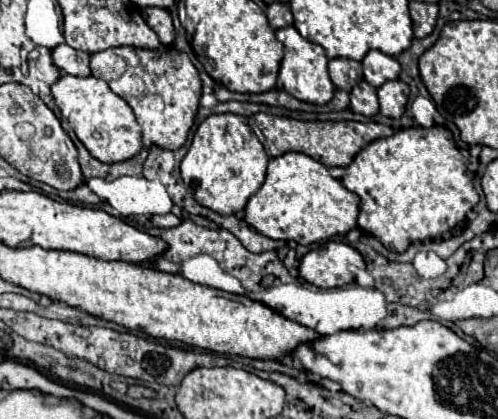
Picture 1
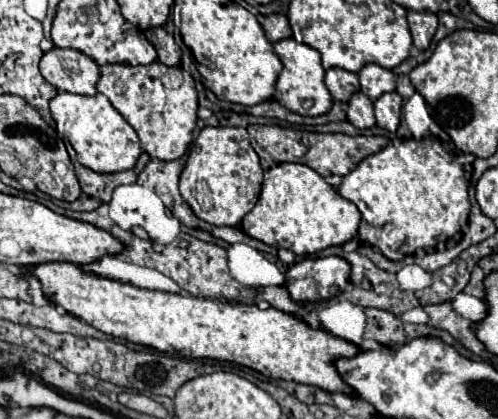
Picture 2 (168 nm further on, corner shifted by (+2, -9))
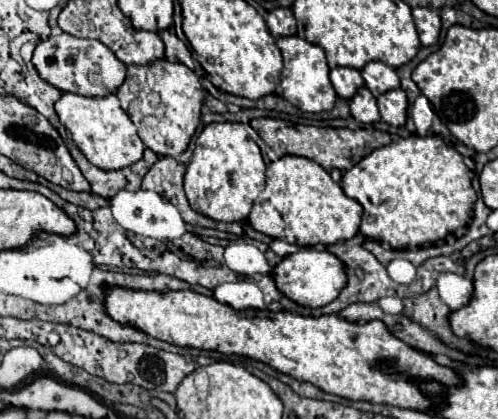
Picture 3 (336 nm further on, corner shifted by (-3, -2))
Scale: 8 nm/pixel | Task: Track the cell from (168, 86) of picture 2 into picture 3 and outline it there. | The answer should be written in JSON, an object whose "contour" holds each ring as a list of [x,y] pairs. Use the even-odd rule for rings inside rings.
{"contour":[[[165,58],[143,66],[131,64],[127,66],[127,76],[115,96],[139,128],[143,144],[157,156],[179,156],[189,146],[199,126],[203,106],[203,88],[191,68],[185,64],[173,64]]]}

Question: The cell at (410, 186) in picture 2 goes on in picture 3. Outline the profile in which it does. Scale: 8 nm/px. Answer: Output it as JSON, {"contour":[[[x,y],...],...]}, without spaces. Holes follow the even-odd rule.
{"contour":[[[407,136],[393,140],[385,148],[373,150],[359,164],[345,172],[341,180],[343,192],[363,206],[361,234],[377,242],[385,242],[395,250],[421,246],[425,242],[437,242],[453,230],[465,226],[471,218],[477,194],[471,186],[471,176],[463,164],[463,156],[439,136]]]}

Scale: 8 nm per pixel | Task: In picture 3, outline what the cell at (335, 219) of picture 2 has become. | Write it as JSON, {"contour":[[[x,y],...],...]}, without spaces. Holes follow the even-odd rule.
{"contour":[[[283,156],[267,166],[267,186],[253,204],[249,224],[271,238],[309,248],[353,238],[359,232],[361,214],[361,204],[345,196],[341,186],[317,162],[303,156]]]}

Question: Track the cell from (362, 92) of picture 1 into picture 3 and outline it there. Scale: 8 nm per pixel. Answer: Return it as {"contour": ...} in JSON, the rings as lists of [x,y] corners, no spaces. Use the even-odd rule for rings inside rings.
{"contour":[[[365,86],[357,90],[357,94],[349,100],[349,104],[351,104],[351,116],[357,122],[373,124],[373,122],[381,120],[379,110],[377,110],[377,100],[375,100],[375,96]]]}

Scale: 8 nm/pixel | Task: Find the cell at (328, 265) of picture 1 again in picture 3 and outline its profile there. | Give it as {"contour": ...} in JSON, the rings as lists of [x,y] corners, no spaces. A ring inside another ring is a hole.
{"contour":[[[303,248],[295,254],[285,256],[273,270],[273,278],[275,278],[277,288],[287,298],[291,298],[293,302],[297,302],[301,306],[309,306],[309,308],[321,308],[321,306],[333,302],[339,296],[339,292],[343,290],[343,286],[347,284],[347,274],[345,274],[343,262],[327,250],[319,252],[313,248],[311,250]]]}

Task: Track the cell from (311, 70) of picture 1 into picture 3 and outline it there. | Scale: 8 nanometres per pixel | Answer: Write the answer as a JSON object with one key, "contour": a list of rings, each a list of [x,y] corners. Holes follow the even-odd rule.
{"contour":[[[299,36],[277,38],[277,46],[283,52],[283,62],[285,62],[281,74],[281,96],[305,112],[331,110],[337,100],[337,94],[329,80],[329,66],[323,48],[317,44],[309,44]]]}

